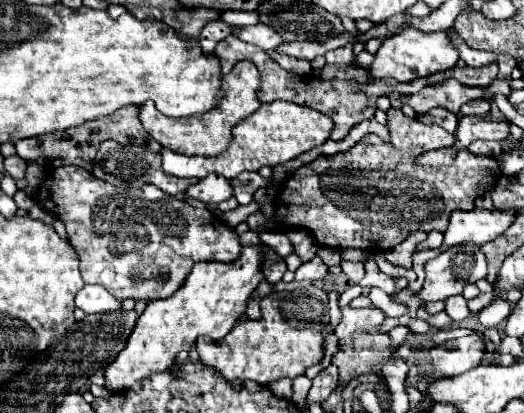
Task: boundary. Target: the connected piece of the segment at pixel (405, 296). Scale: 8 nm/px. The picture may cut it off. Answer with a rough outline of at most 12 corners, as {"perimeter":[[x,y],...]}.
{"perimeter":[[477,244],[449,248],[425,264],[425,286],[393,296],[406,304],[447,300],[487,276]]}

